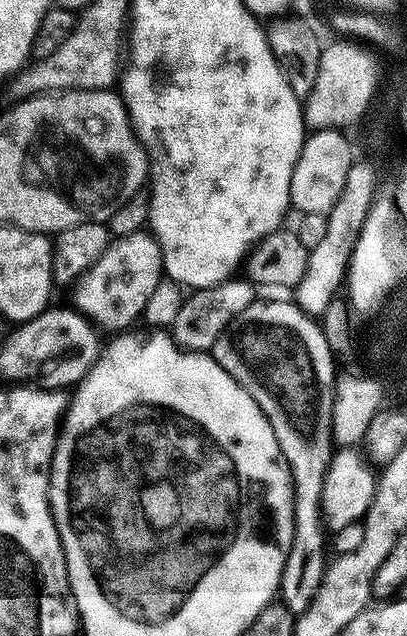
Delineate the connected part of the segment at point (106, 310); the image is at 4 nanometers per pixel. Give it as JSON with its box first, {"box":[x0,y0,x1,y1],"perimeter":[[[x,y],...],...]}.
{"box":[74,230,164,333],"perimeter":[[[147,230],[135,231],[129,235],[117,235],[107,244],[105,251],[90,268],[84,272],[74,284],[76,291],[75,310],[79,311],[89,323],[97,328],[112,331],[111,333],[124,333],[135,319],[139,320],[146,309],[146,301],[150,301],[150,293],[158,289],[164,275],[164,258],[155,235]]]}

